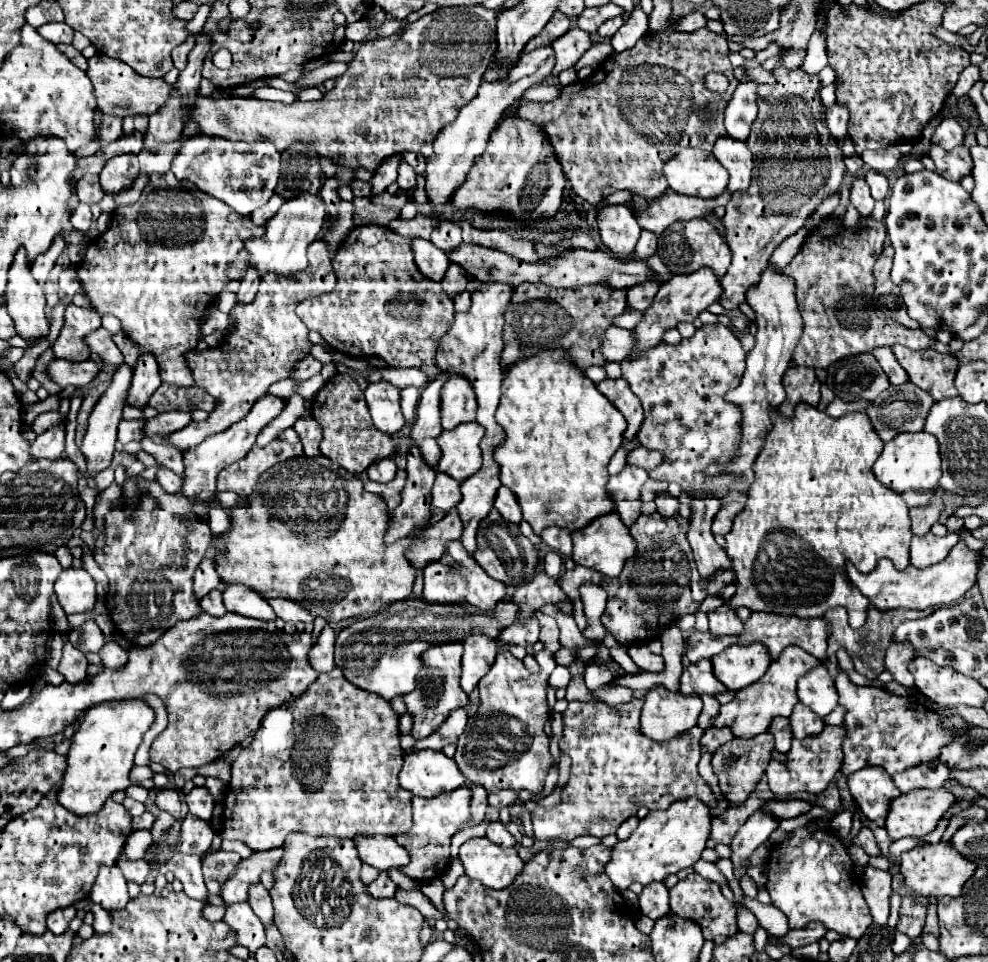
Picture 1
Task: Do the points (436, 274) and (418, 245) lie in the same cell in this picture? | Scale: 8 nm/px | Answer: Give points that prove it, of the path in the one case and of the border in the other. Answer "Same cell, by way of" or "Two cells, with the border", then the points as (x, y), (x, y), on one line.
Same cell, by way of (429, 271)

